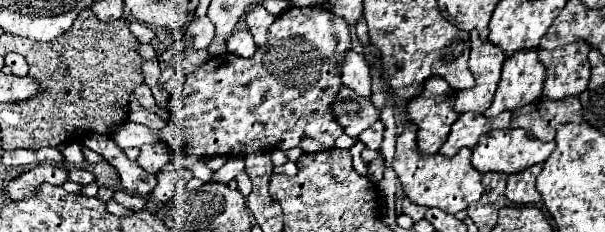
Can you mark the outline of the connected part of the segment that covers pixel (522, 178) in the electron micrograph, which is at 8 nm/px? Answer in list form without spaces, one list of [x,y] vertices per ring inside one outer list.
[[[534,164],[518,174],[508,176],[506,184],[506,198],[514,204],[538,204],[540,194],[536,190],[536,176],[540,174],[542,164]]]

